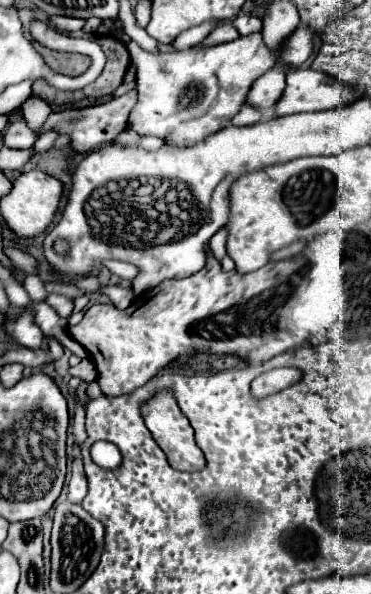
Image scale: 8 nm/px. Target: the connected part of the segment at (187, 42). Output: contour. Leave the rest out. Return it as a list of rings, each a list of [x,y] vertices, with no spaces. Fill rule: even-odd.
[[[216,20],[202,22],[200,26],[194,26],[194,28],[190,28],[190,30],[184,30],[184,32],[182,32],[176,40],[172,40],[170,44],[174,44],[174,50],[190,48],[190,46],[194,46],[194,44],[202,42],[202,40],[210,34],[210,30],[212,30],[214,26],[218,26],[218,22],[216,22]]]

